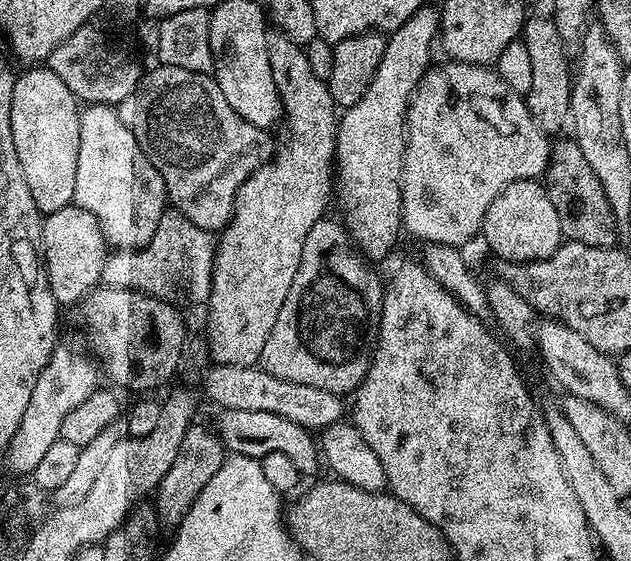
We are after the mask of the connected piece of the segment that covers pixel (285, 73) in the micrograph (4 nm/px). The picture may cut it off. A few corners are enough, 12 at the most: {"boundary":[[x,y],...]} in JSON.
{"boundary":[[272,32],[284,109],[238,188],[206,299],[218,366],[255,366],[334,194],[338,103]]}

